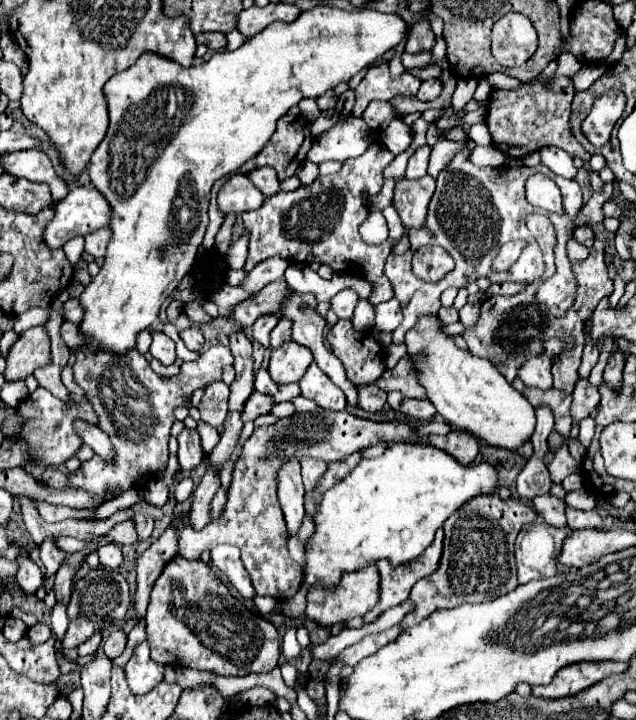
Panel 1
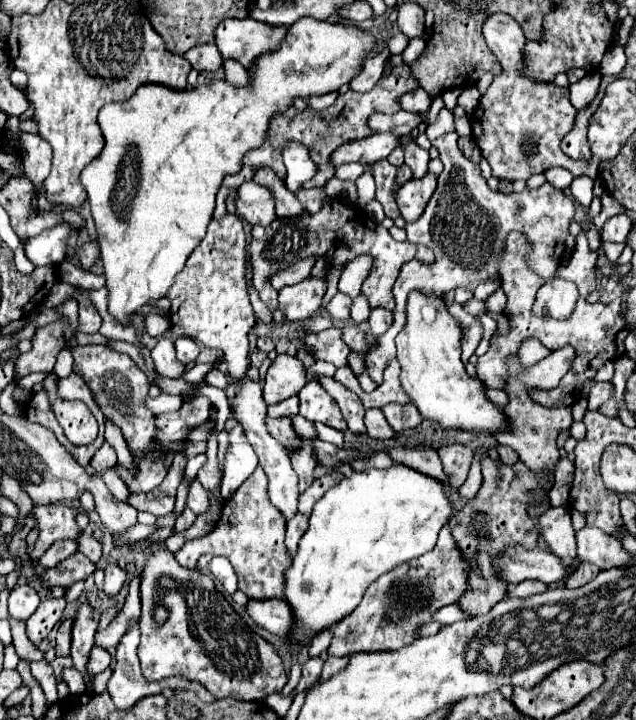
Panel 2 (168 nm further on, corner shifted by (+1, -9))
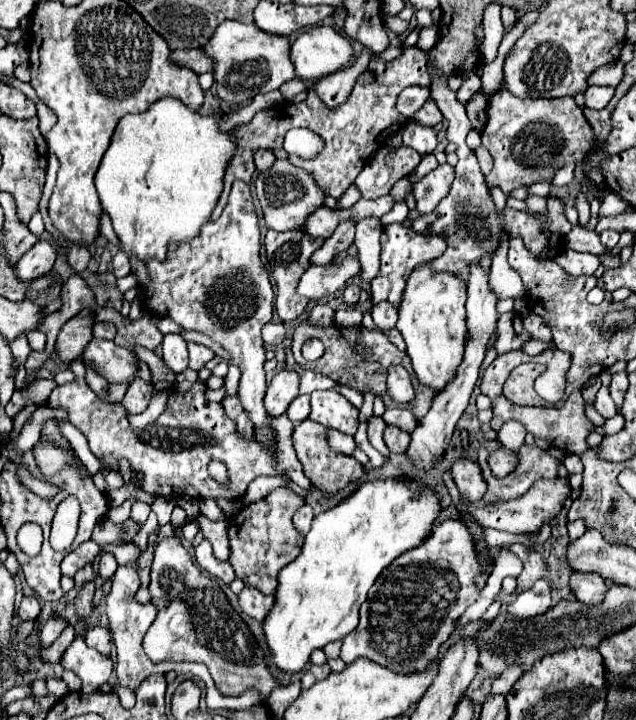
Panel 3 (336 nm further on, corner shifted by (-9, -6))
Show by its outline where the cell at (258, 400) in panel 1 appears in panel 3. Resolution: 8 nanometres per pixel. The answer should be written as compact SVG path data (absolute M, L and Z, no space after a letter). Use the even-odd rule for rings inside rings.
M310 418L302 420L298 426L294 426L294 434L292 434L292 444L294 450L298 454L298 460L304 466L304 474L312 480L312 484L316 488L320 488L324 494L334 494L338 490L342 490L348 482L358 480L364 474L362 464L358 464L352 456L342 456L338 452L334 452L328 442L326 442L326 430L324 426L320 426L318 422L312 422Z

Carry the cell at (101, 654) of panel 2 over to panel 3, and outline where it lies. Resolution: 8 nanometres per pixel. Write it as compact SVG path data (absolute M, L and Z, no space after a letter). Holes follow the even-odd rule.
M76 636L76 640L70 644L60 662L66 670L72 670L82 678L84 694L96 692L104 682L108 682L114 668L112 658L86 646L82 636Z

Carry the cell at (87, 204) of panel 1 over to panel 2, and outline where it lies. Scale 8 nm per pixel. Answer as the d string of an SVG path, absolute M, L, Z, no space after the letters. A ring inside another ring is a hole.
M62 223L62 225L54 227L54 229L48 229L48 231L36 235L36 237L32 237L32 239L26 243L26 247L24 247L26 257L28 257L36 267L38 267L38 265L58 265L58 263L62 263L64 257L66 257L66 241L68 241L70 229L74 229L74 227L70 227L68 223Z

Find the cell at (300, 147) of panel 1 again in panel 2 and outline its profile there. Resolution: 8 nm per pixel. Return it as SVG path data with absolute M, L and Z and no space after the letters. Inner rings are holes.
M400 65L400 67L394 67L392 73L388 77L382 77L372 91L368 93L356 93L356 91L348 91L344 95L340 95L336 99L336 103L328 109L324 109L326 115L322 115L322 111L314 111L314 109L304 109L304 111L298 111L294 107L290 107L286 113L276 113L276 117L272 117L270 125L268 125L268 135L266 135L266 141L262 147L254 149L254 151L248 151L242 159L242 169L240 173L236 175L228 175L224 178L222 185L216 195L215 208L213 212L213 218L221 219L227 213L226 198L228 193L232 189L236 189L242 181L250 181L254 171L258 167L272 167L278 177L284 177L284 163L282 163L282 149L286 145L286 141L290 139L298 139L302 141L308 149L310 149L310 157L312 161L316 163L317 173L309 181L302 185L302 188L322 188L328 179L334 177L334 171L336 171L336 165L330 163L330 157L332 153L352 141L352 139L364 139L364 137L370 137L372 135L372 129L368 127L368 119L372 113L396 113L400 111L400 105L398 105L398 97L402 97L404 93L412 91L418 87L418 81L414 79L412 71L408 65Z

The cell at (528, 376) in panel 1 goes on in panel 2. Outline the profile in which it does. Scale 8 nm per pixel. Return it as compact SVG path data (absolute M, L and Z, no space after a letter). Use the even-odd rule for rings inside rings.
M534 337L528 341L520 343L518 349L518 359L524 367L532 367L534 363L538 363L540 359L544 359L549 354L549 350Z

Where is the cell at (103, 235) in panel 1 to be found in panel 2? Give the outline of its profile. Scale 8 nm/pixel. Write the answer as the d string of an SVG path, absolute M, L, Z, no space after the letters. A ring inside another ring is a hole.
M90 241L90 243L84 243L80 249L78 249L78 263L82 269L90 269L92 263L96 261L100 249L98 249L98 243Z

